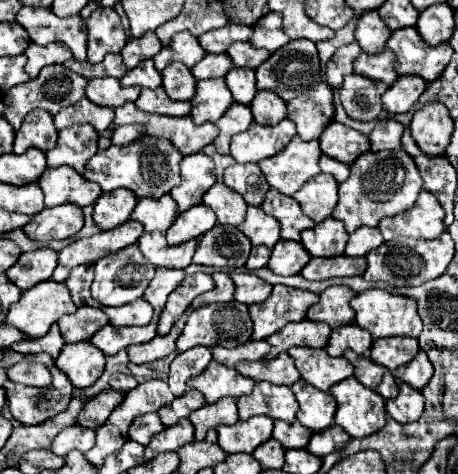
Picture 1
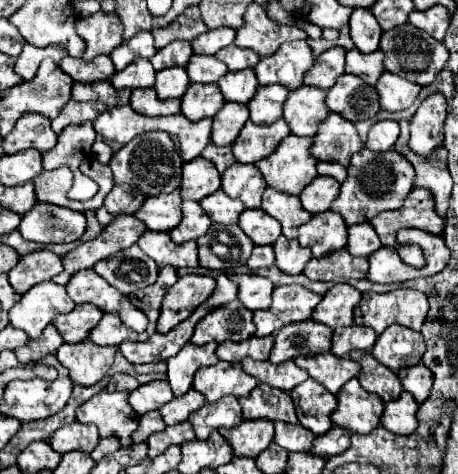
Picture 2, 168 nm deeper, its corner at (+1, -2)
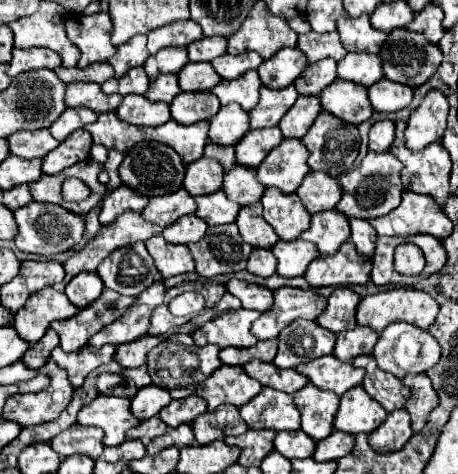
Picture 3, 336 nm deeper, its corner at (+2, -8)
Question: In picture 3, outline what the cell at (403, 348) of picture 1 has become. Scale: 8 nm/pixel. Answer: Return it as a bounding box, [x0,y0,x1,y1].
[373,324,441,378]

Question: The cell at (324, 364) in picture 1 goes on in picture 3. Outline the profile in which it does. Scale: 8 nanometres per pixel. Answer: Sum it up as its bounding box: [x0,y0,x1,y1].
[297,354,365,396]

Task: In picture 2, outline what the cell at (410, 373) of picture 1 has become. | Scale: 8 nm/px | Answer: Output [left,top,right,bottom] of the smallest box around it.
[398,364,432,402]

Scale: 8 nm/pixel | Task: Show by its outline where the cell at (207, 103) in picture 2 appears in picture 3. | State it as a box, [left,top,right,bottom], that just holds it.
[171,92,219,124]

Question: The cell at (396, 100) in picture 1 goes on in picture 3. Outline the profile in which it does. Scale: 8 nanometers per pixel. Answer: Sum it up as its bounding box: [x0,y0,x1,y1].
[369,78,413,112]

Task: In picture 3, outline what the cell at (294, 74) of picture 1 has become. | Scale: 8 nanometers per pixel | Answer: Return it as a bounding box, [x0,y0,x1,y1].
[257,48,307,88]

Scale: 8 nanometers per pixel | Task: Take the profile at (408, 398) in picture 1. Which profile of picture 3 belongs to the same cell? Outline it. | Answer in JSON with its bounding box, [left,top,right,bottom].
[369,410,413,454]

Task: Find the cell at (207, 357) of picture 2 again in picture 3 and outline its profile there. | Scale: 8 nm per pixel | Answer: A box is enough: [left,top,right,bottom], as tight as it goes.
[147,334,223,398]

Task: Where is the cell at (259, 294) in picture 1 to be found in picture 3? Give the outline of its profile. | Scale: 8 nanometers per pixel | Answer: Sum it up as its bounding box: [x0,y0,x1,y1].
[225,280,273,312]

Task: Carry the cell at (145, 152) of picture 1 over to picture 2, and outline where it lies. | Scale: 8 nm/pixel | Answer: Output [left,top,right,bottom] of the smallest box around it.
[108,132,182,198]

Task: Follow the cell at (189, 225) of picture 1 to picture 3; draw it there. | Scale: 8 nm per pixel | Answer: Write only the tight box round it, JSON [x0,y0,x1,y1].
[163,214,207,244]

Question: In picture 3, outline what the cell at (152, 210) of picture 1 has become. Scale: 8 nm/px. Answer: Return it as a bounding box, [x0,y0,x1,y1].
[143,188,195,228]

